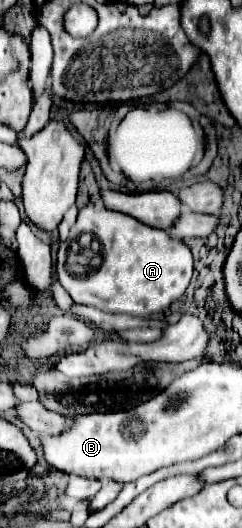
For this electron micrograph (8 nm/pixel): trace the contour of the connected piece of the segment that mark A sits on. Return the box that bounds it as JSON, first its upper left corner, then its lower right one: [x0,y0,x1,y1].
[55,202,193,318]

